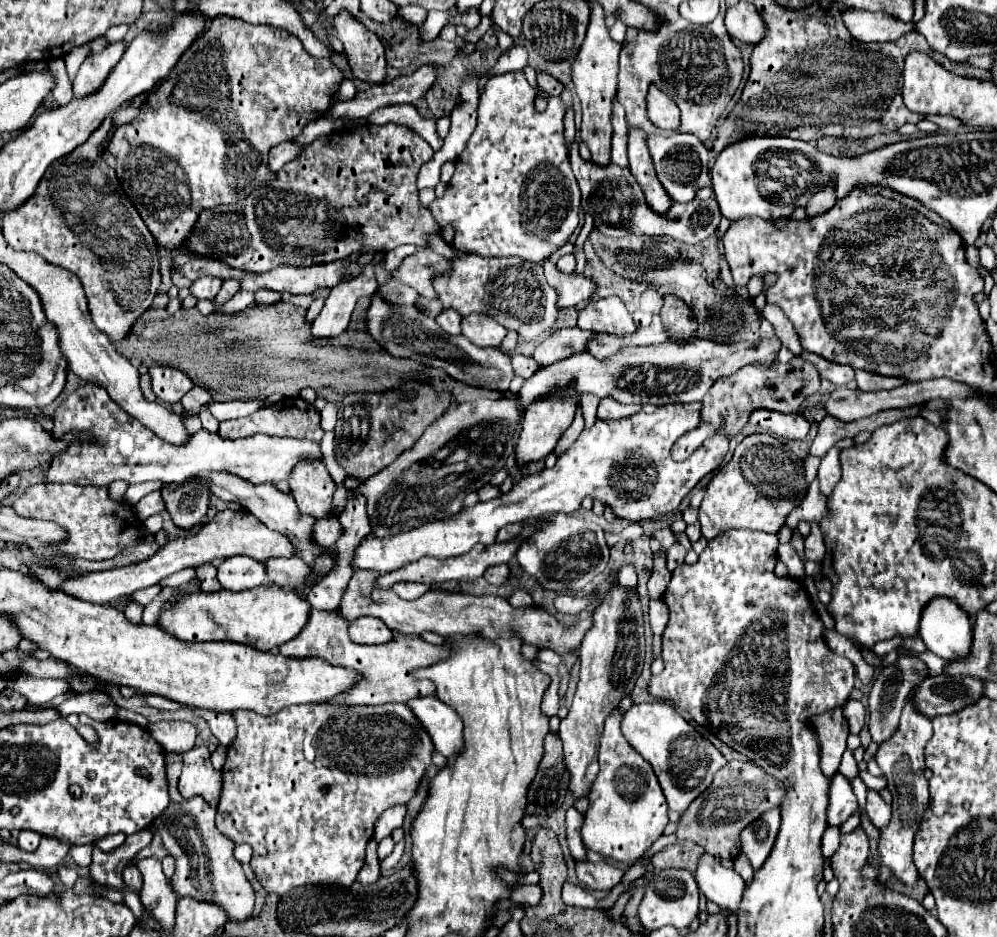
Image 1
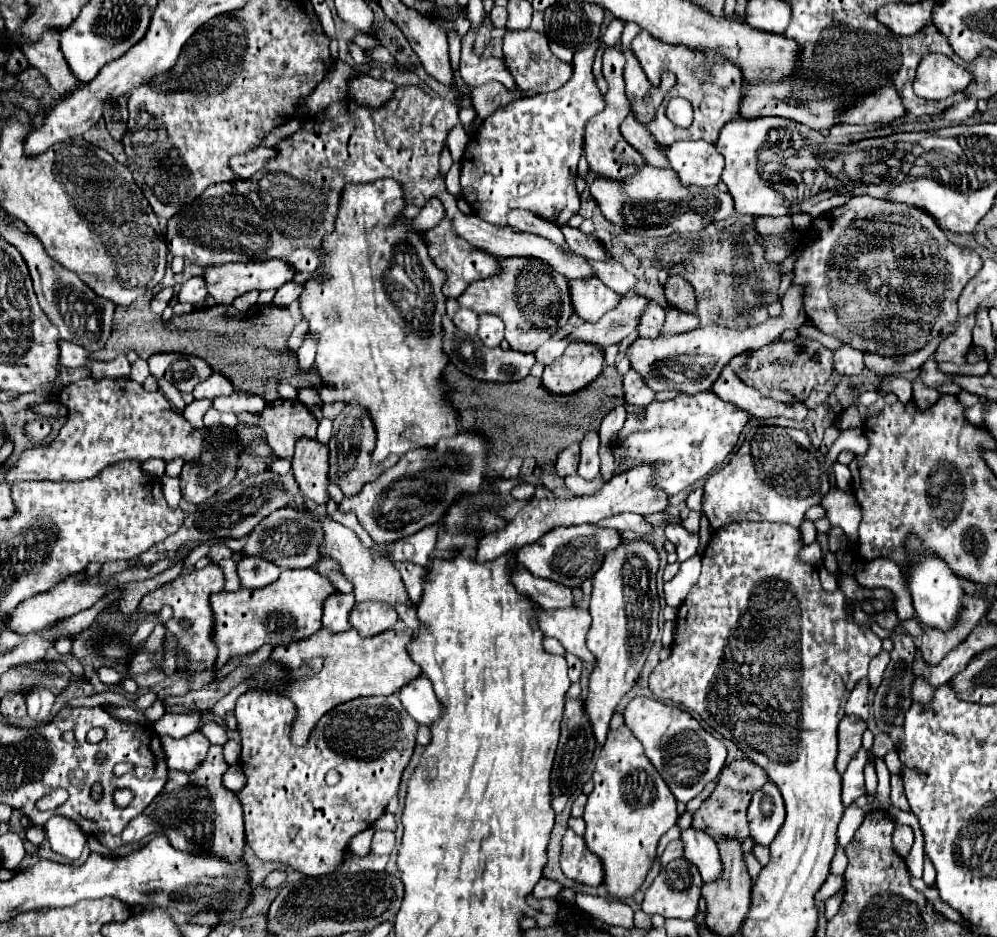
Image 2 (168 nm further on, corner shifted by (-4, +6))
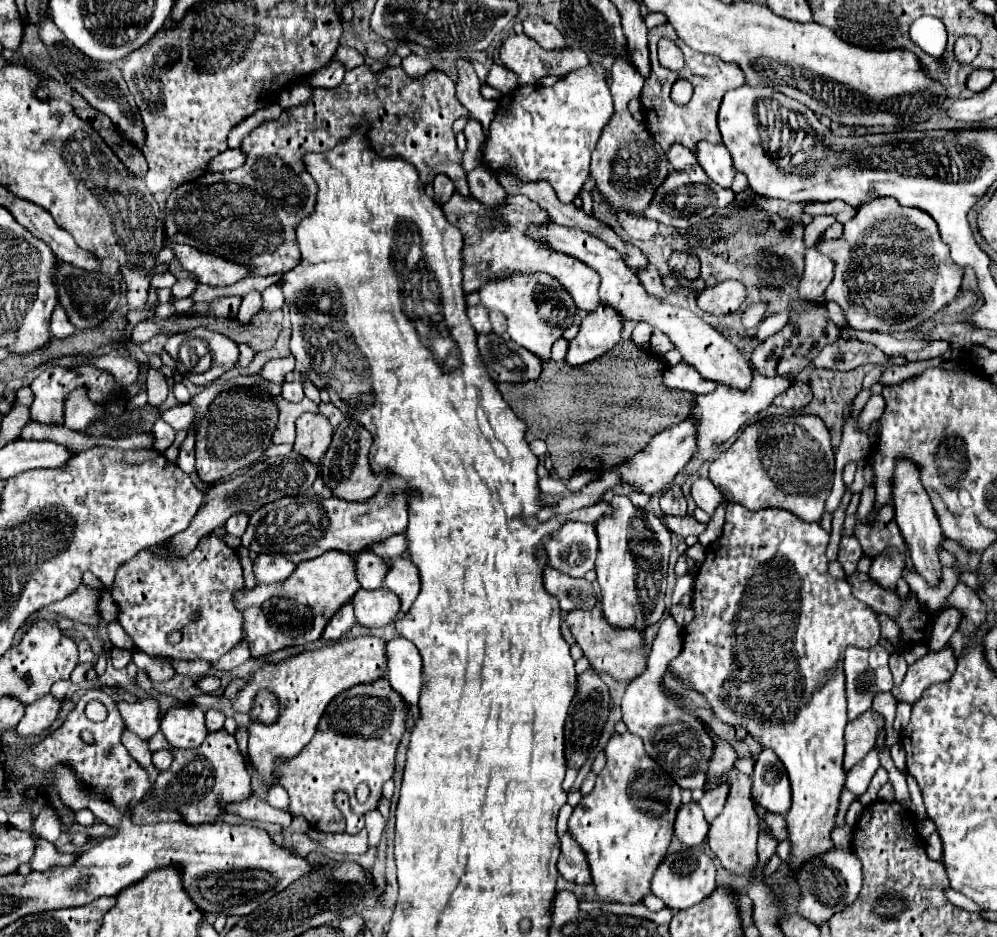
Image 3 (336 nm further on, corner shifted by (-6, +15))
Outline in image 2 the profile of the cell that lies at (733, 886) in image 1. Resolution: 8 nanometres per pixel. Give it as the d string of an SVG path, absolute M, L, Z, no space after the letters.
M690 827L682 831L680 839L684 841L684 857L698 867L702 881L718 881L718 877L722 877L722 859L716 843L706 833Z

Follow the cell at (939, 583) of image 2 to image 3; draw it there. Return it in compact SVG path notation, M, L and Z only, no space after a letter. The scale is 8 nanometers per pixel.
M898 458L896 468L894 468L894 476L892 476L892 498L894 498L894 510L896 510L896 522L900 526L900 532L906 540L906 544L910 546L910 560L914 562L916 570L930 582L936 584L940 578L940 570L942 564L938 562L938 548L942 542L942 530L936 518L936 512L932 508L930 496L926 494L922 482L920 482L920 468L906 458Z

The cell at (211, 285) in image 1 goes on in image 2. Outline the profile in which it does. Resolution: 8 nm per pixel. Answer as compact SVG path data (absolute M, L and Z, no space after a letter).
M192 277L186 283L182 283L178 299L188 301L188 303L202 303L206 295L208 295L206 293L206 281L202 281L202 277Z

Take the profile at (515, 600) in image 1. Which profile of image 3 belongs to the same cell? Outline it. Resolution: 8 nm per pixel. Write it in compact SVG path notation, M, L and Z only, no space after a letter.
M546 566L544 570L544 586L550 594L554 594L560 600L562 612L588 610L598 606L600 602L596 586L592 582L588 582L586 578L566 576L550 566Z

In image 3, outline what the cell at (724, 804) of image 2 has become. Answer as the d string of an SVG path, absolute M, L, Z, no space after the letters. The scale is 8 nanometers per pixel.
M726 784L704 792L704 796L700 800L700 806L702 806L704 816L706 816L708 822L712 822L722 812L722 806L726 802L726 796L728 796L728 786Z

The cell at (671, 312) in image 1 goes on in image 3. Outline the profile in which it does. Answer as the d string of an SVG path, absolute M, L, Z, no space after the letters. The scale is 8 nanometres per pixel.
M672 252L668 264L676 276L682 276L682 278L698 278L700 276L700 260L692 252Z

